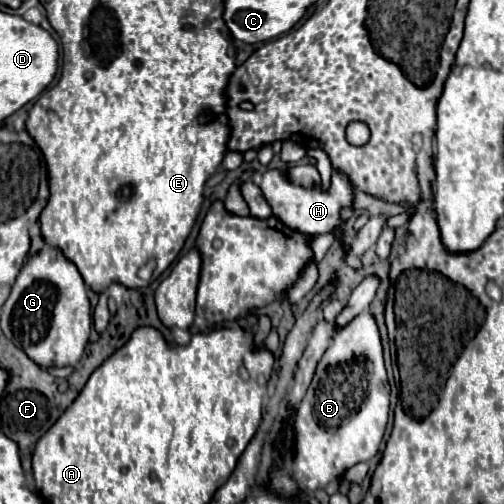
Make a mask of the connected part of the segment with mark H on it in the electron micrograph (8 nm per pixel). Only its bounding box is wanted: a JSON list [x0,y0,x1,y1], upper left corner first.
[260,170,362,269]

